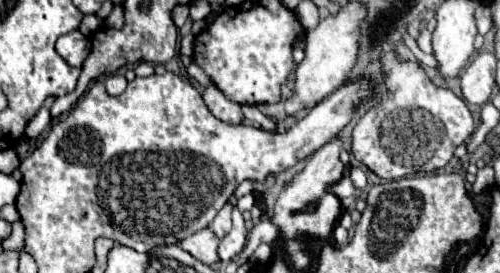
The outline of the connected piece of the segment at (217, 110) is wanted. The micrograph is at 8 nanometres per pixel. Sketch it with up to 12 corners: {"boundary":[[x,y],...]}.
{"boundary":[[213,84],[203,102],[211,114],[227,124],[243,124],[241,106]]}

